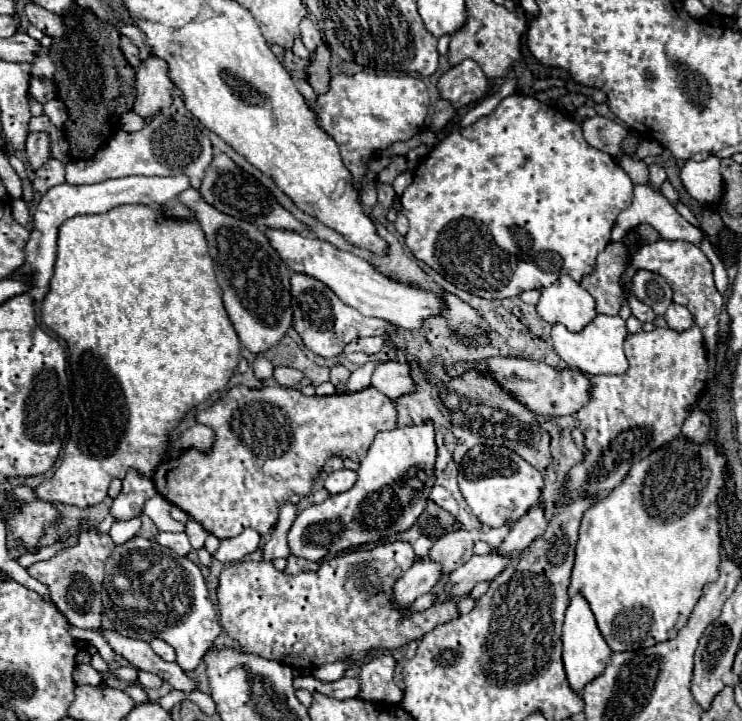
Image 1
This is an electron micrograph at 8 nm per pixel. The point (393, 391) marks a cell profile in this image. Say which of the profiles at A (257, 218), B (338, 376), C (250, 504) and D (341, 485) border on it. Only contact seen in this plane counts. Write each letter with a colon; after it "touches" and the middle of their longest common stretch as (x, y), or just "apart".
A: apart
B: apart
C: touches (382, 392)
D: apart

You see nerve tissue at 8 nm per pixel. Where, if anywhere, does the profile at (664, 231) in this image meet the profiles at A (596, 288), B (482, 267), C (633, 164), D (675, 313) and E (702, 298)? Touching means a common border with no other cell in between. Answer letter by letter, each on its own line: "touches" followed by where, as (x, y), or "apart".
A: touches (623, 237)
B: touches (620, 212)
C: touches (641, 184)
D: apart
E: touches (680, 239)

